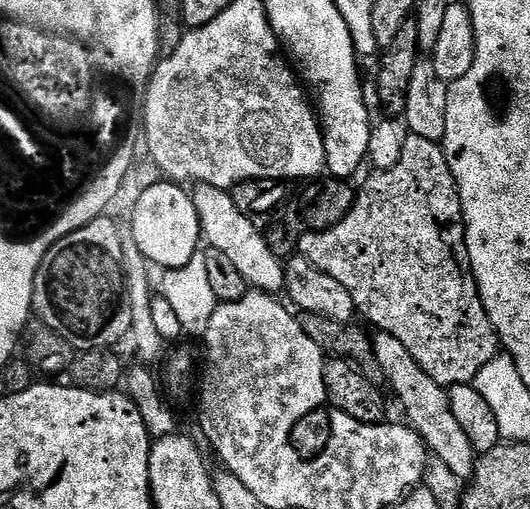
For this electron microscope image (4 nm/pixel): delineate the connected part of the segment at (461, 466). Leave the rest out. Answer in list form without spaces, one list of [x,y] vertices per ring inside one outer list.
[[[376,332],[372,334],[372,343],[383,381],[388,381],[393,392],[400,397],[400,402],[408,413],[407,421],[413,430],[420,433],[421,440],[434,455],[435,461],[437,458],[454,477],[471,479],[476,472],[478,455],[470,444],[470,436],[466,436],[466,428],[462,428],[462,424],[458,424],[458,419],[454,417],[448,390],[430,380],[430,376],[426,376],[418,360],[414,360],[414,356],[406,352],[402,340],[383,332]]]

